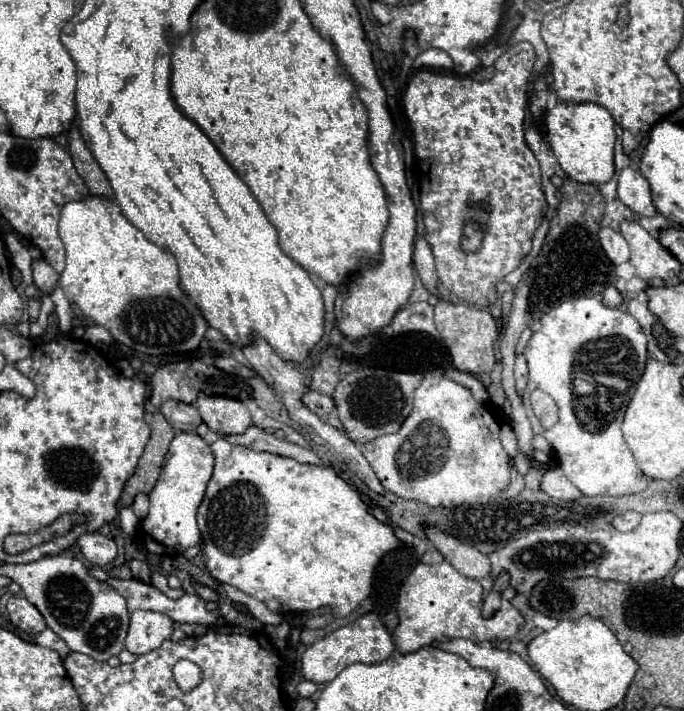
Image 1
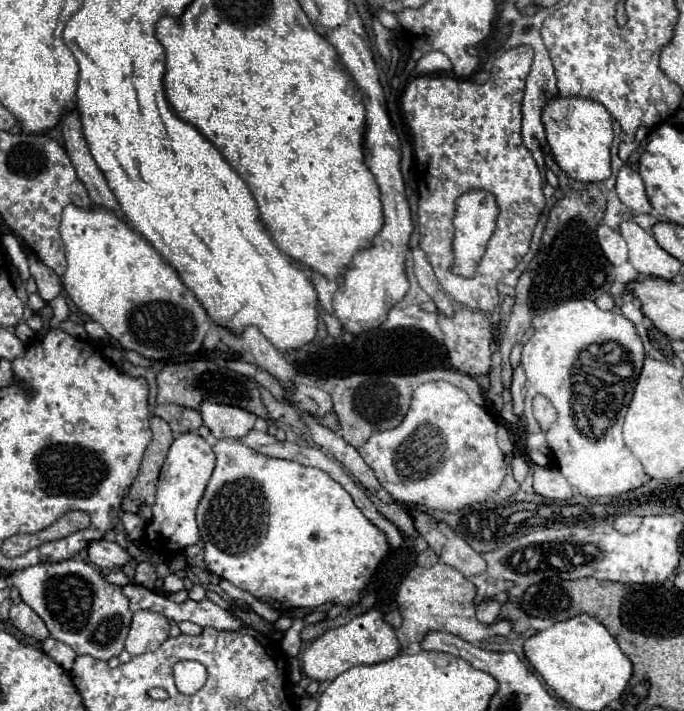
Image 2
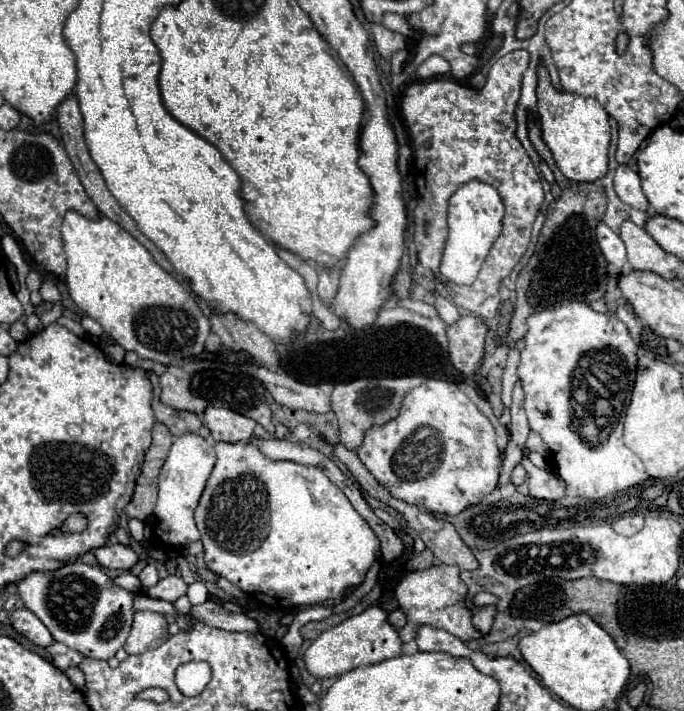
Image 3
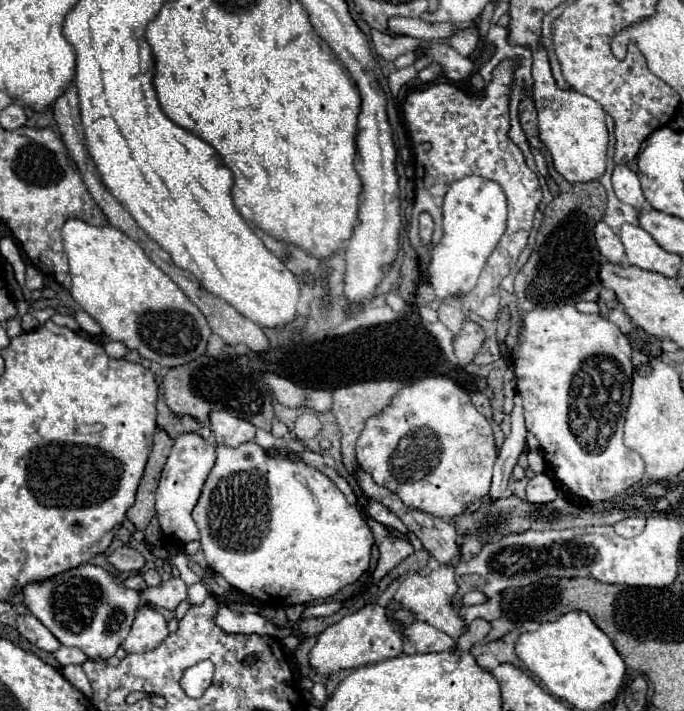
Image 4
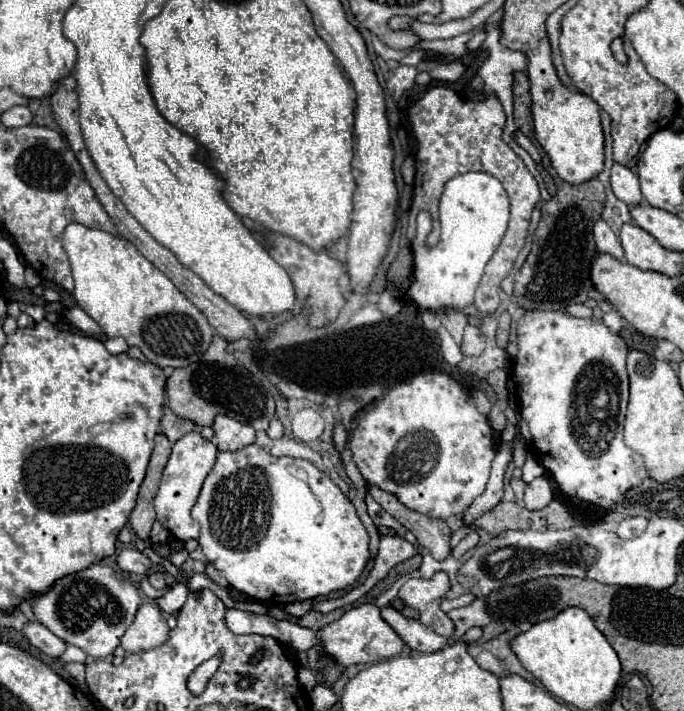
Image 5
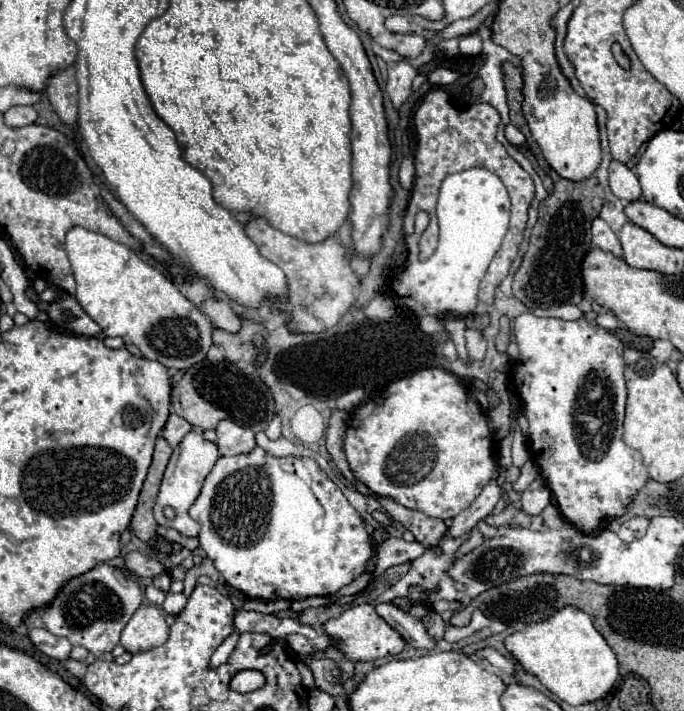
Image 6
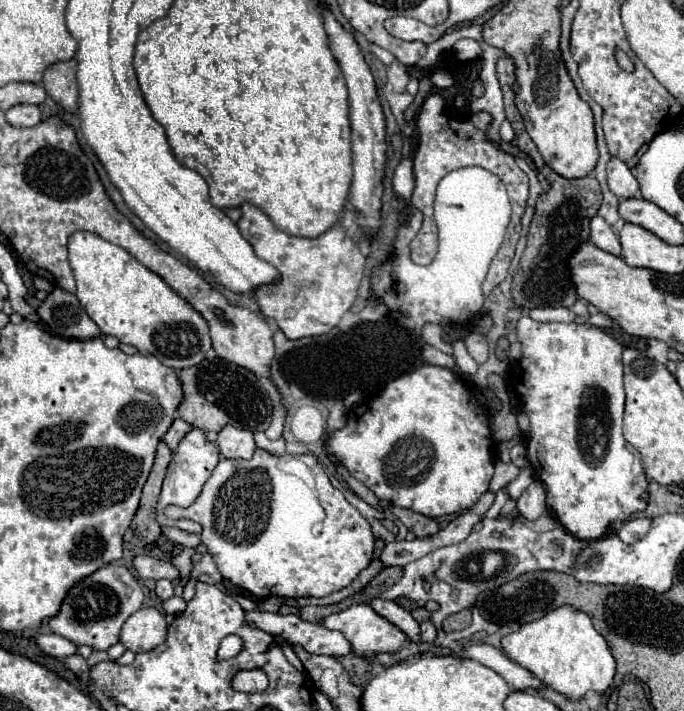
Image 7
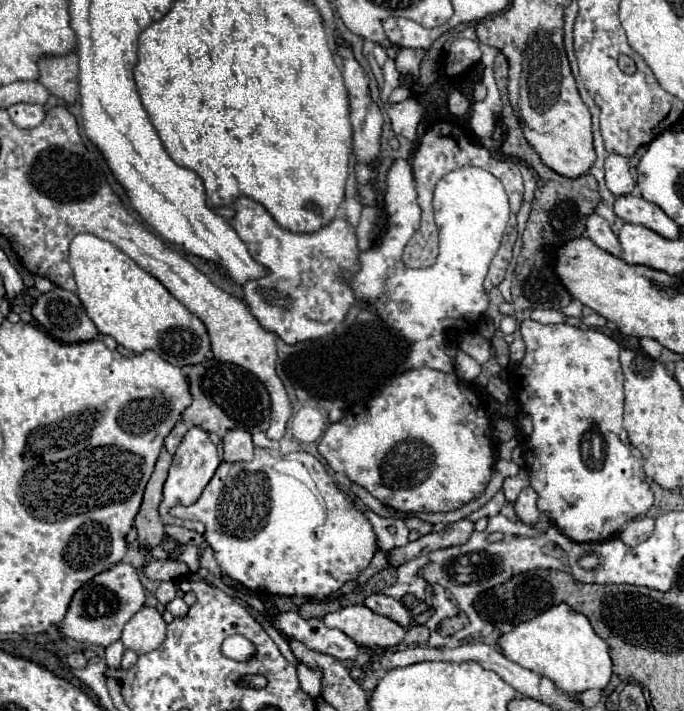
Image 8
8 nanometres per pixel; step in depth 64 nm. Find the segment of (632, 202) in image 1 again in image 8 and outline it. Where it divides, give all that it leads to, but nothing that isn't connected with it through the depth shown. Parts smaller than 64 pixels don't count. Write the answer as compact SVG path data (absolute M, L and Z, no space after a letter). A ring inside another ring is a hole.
M608 154L604 160L604 168L606 168L606 186L614 196L624 196L634 190L634 180L626 156Z

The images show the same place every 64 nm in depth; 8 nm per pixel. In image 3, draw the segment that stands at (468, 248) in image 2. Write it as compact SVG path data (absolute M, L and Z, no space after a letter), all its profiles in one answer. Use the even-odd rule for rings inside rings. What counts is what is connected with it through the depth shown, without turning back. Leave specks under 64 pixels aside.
M470 180L468 184L462 184L448 200L448 238L442 250L442 262L440 262L440 276L442 282L454 282L458 286L470 286L492 244L496 242L496 236L500 236L502 220L504 220L504 202L500 192L492 188L492 184L484 184L480 180Z

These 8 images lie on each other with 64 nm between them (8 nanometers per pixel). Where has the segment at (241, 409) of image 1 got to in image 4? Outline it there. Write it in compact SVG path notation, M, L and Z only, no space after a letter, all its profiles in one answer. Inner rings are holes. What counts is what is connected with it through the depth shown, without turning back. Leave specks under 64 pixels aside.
M212 412L210 414L210 430L214 434L214 442L218 446L238 448L240 444L252 442L256 434L256 426L244 422L228 412Z

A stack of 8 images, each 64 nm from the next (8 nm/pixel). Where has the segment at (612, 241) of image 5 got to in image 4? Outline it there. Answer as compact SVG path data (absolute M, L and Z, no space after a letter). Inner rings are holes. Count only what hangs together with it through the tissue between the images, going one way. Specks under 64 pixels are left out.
M600 220L600 224L596 224L596 228L594 228L594 236L596 236L596 244L598 244L598 248L600 248L600 254L602 254L606 260L614 262L614 264L622 264L624 267L632 266L632 264L627 265L626 248L622 246L620 230L614 232L610 226L606 226L606 222L602 221L604 220Z

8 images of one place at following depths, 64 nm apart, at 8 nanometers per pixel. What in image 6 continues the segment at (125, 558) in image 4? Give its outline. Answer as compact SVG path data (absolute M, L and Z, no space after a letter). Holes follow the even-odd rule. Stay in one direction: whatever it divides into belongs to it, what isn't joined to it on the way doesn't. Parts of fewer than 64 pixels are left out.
M130 552L126 556L126 568L132 570L140 578L156 578L156 576L168 572L166 566L160 560L150 558L150 556L142 554L142 552Z

